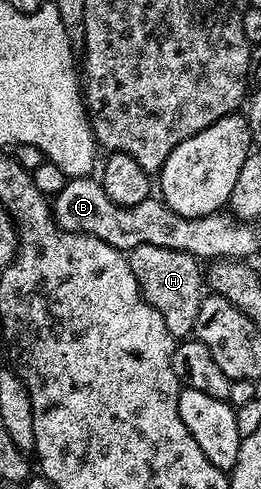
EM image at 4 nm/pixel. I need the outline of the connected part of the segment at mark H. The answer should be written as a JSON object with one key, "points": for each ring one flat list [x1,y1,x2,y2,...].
{"points":[[138,246,127,253,128,265,138,282,144,300,166,322,166,330,174,338,188,338,196,331,198,306,206,294,206,280,202,275,199,259,178,250,166,250,166,246]]}

